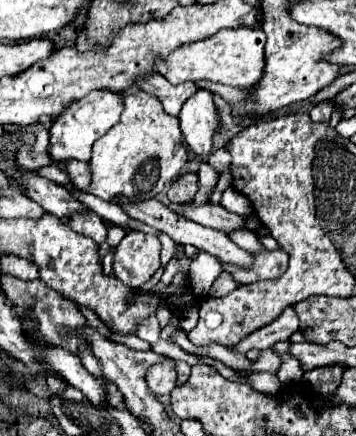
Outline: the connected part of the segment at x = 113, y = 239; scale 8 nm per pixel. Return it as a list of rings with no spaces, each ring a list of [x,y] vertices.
[[[112,224],[110,228],[108,228],[108,240],[104,242],[104,244],[100,244],[100,258],[104,258],[104,254],[108,252],[108,248],[110,246],[116,246],[122,238],[124,238],[124,228],[122,226],[116,226],[116,224]]]

